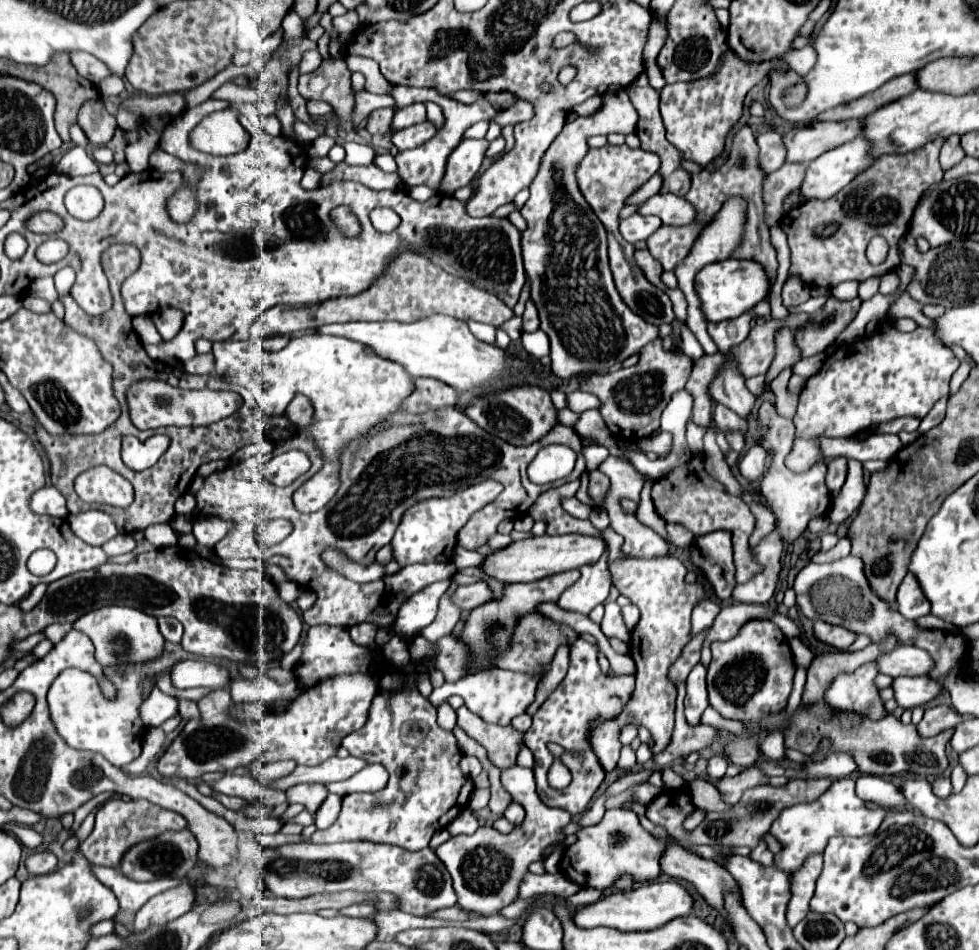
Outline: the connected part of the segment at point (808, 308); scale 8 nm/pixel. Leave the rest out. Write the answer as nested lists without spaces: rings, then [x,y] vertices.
[[[821,296],[810,298],[805,303],[797,306],[797,307],[790,307],[788,310],[790,313],[800,313],[805,312],[809,313],[810,315],[815,315],[815,313],[819,313],[822,307],[826,303],[830,296]]]

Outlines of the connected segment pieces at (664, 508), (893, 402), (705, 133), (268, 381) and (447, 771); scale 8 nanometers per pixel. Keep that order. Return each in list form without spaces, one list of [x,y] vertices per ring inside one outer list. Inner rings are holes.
[[[695,457],[689,463],[673,469],[669,475],[659,479],[653,485],[651,499],[655,505],[655,511],[669,523],[681,523],[685,525],[693,535],[705,535],[707,531],[729,531],[733,535],[733,551],[735,551],[735,581],[745,583],[749,581],[755,571],[759,569],[757,563],[753,563],[751,551],[749,551],[749,535],[755,527],[755,517],[751,515],[747,503],[743,503],[739,497],[729,495],[721,483],[717,483],[705,469],[703,459]]]
[[[883,321],[879,333],[839,347],[827,357],[821,371],[809,377],[793,419],[795,443],[785,457],[785,465],[793,473],[803,473],[815,461],[821,461],[821,437],[853,437],[859,431],[905,415],[923,419],[949,393],[949,379],[957,367],[955,353],[937,343],[929,329],[919,327],[913,333],[901,333],[889,321]]]
[[[729,49],[723,57],[723,65],[713,75],[689,83],[665,85],[661,89],[661,117],[667,129],[667,141],[681,151],[683,159],[695,161],[705,167],[723,151],[727,133],[741,117],[743,99],[747,91],[757,85],[763,77],[767,77],[771,67],[785,69],[787,63],[777,59],[773,59],[771,63],[747,63]]]
[[[309,331],[309,333],[293,337],[289,341],[289,345],[279,351],[263,351],[261,343],[251,341],[251,339],[249,341],[227,339],[221,343],[213,343],[213,355],[215,355],[215,375],[223,377],[223,381],[227,381],[227,383],[247,387],[253,393],[261,411],[267,415],[277,415],[277,411],[283,413],[287,409],[287,405],[291,403],[291,399],[295,397],[295,393],[303,393],[311,399],[311,403],[315,407],[315,419],[309,429],[303,429],[303,433],[317,441],[317,445],[323,451],[325,465],[317,475],[313,475],[309,481],[305,481],[293,493],[293,505],[301,513],[319,511],[337,493],[337,487],[339,487],[337,459],[339,459],[339,453],[345,447],[345,443],[349,443],[351,439],[361,439],[363,435],[367,435],[367,431],[373,425],[387,419],[391,413],[399,411],[399,405],[403,403],[403,399],[409,395],[409,391],[413,391],[413,383],[411,383],[413,377],[405,375],[405,371],[401,371],[401,367],[397,367],[397,363],[377,359],[377,355],[373,355],[373,351],[369,351],[365,345],[345,339],[345,337],[319,335],[319,333]]]
[[[411,675],[407,687],[409,689],[399,693],[381,691],[375,695],[365,727],[343,739],[343,747],[351,755],[387,767],[387,787],[375,793],[345,795],[337,821],[325,831],[315,831],[311,843],[331,845],[341,841],[373,841],[419,851],[429,845],[435,831],[447,827],[455,819],[449,813],[457,807],[461,783],[471,783],[459,771],[463,753],[459,751],[453,733],[437,725],[435,707],[419,695]]]

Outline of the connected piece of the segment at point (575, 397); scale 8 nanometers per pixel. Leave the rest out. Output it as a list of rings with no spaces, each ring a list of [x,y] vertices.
[[[573,391],[573,393],[567,393],[567,407],[573,409],[575,413],[583,413],[587,409],[597,409],[599,403],[597,403],[595,395],[589,395],[583,391]]]

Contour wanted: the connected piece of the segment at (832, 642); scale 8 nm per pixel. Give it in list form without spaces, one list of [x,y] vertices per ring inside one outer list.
[[[813,621],[813,635],[819,643],[835,647],[835,649],[847,649],[855,635],[851,631],[845,631],[843,627],[833,627],[833,625],[825,625],[823,621]]]

